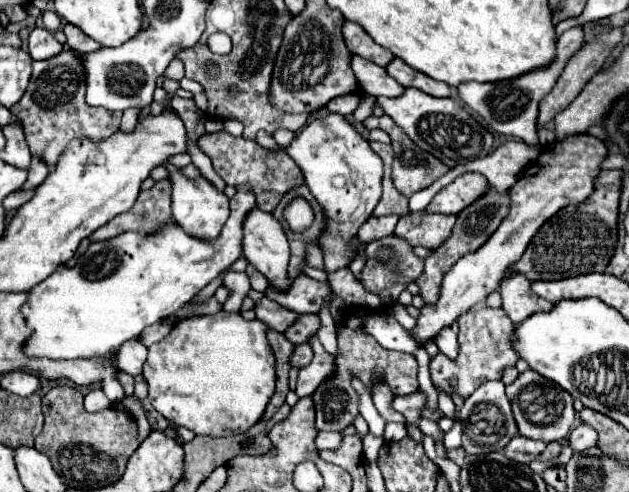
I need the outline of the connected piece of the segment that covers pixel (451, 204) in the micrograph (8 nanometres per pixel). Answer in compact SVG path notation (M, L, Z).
M466 172L452 184L444 186L424 210L426 214L458 214L488 188L488 180L480 172Z

